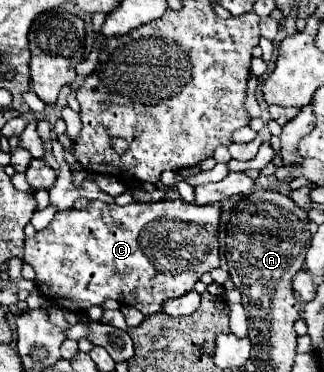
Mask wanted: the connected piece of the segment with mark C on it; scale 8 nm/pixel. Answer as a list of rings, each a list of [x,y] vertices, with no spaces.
[[[92,201],[82,211],[56,213],[46,229],[38,231],[34,237],[26,237],[22,259],[36,271],[36,287],[60,309],[80,313],[92,305],[102,305],[106,299],[114,299],[122,305],[136,307],[142,315],[154,315],[162,311],[166,299],[186,295],[194,289],[200,275],[218,267],[218,221],[218,203],[198,207],[186,201],[156,201],[118,207]]]

